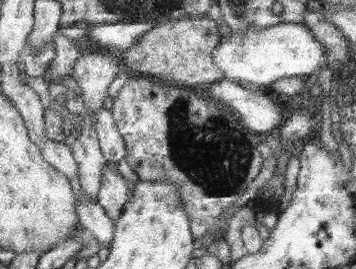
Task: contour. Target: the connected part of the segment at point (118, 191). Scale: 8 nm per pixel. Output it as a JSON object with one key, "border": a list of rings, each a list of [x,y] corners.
{"border":[[[106,168],[103,184],[96,200],[115,222],[122,217],[124,208],[129,204],[131,194],[128,180],[116,170]]]}

